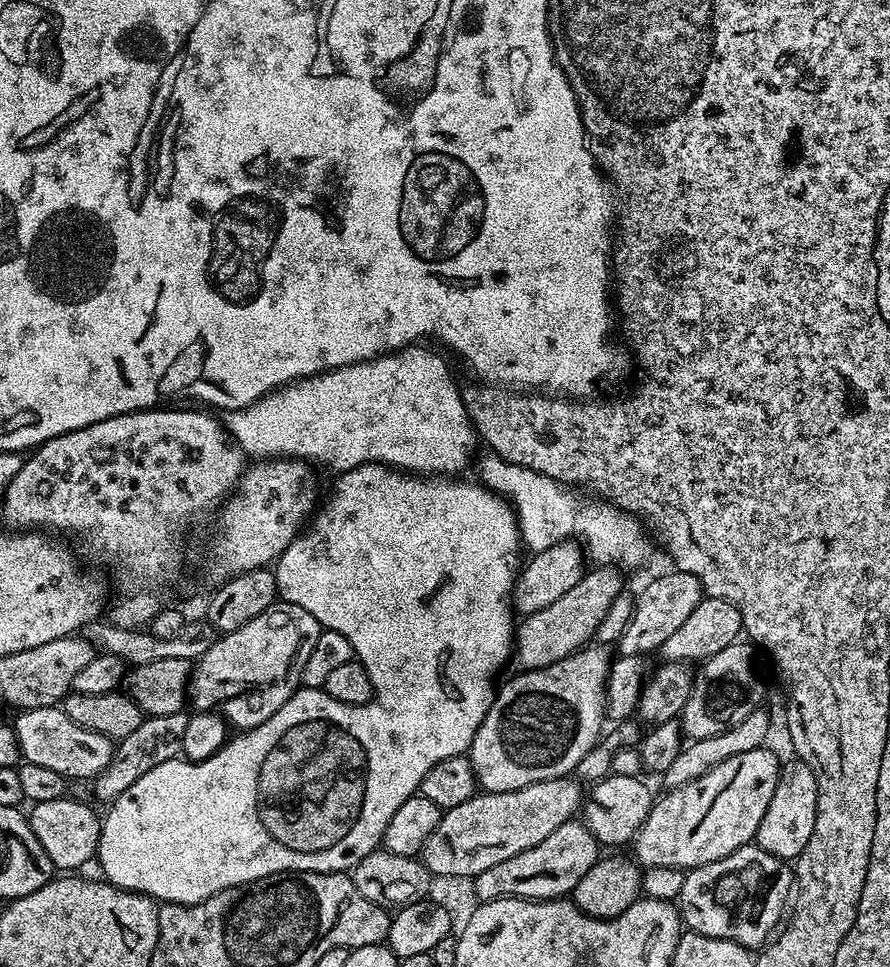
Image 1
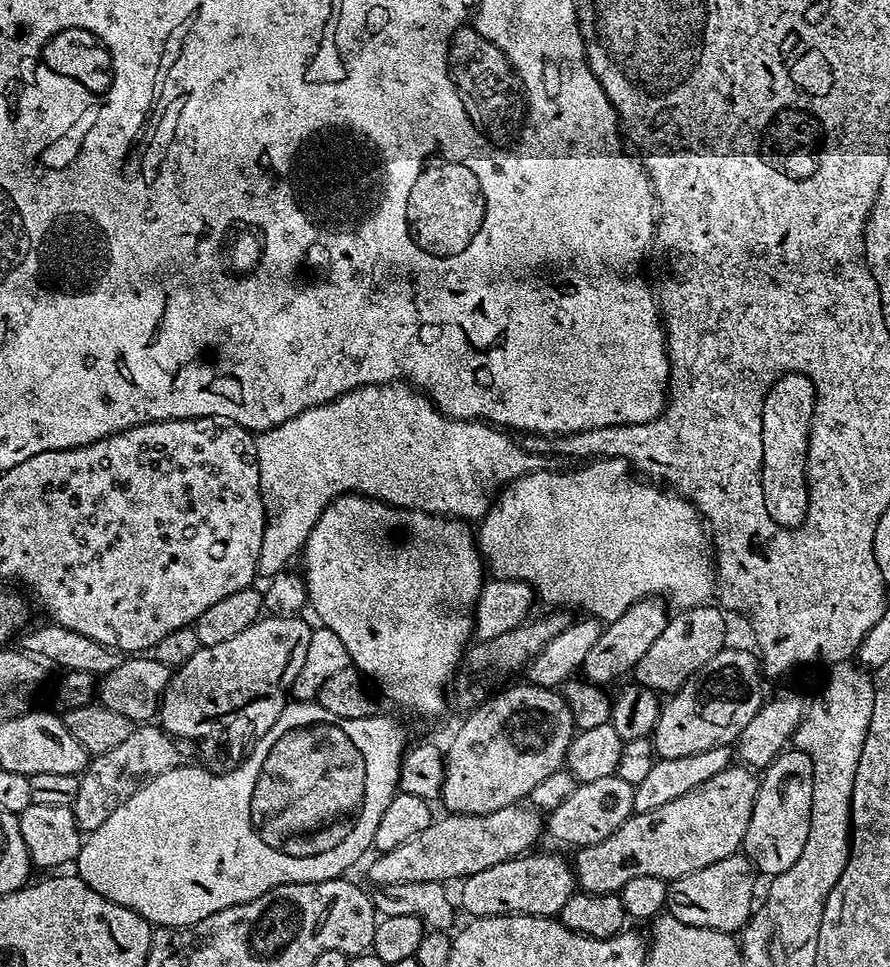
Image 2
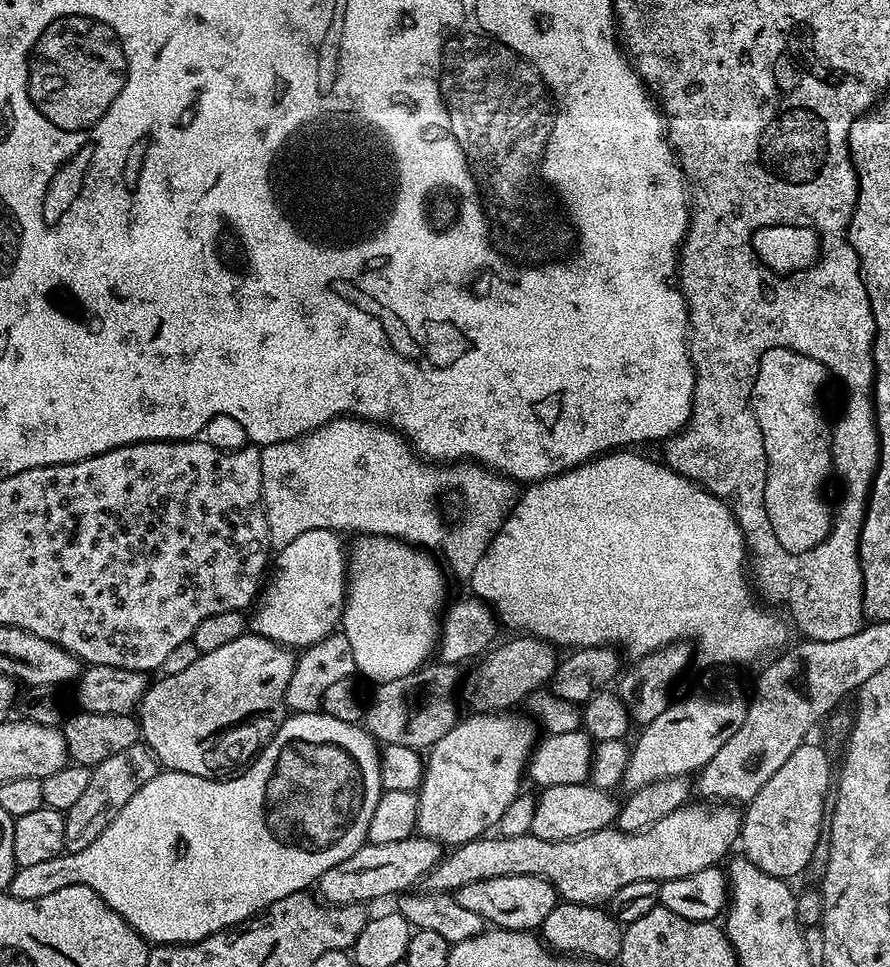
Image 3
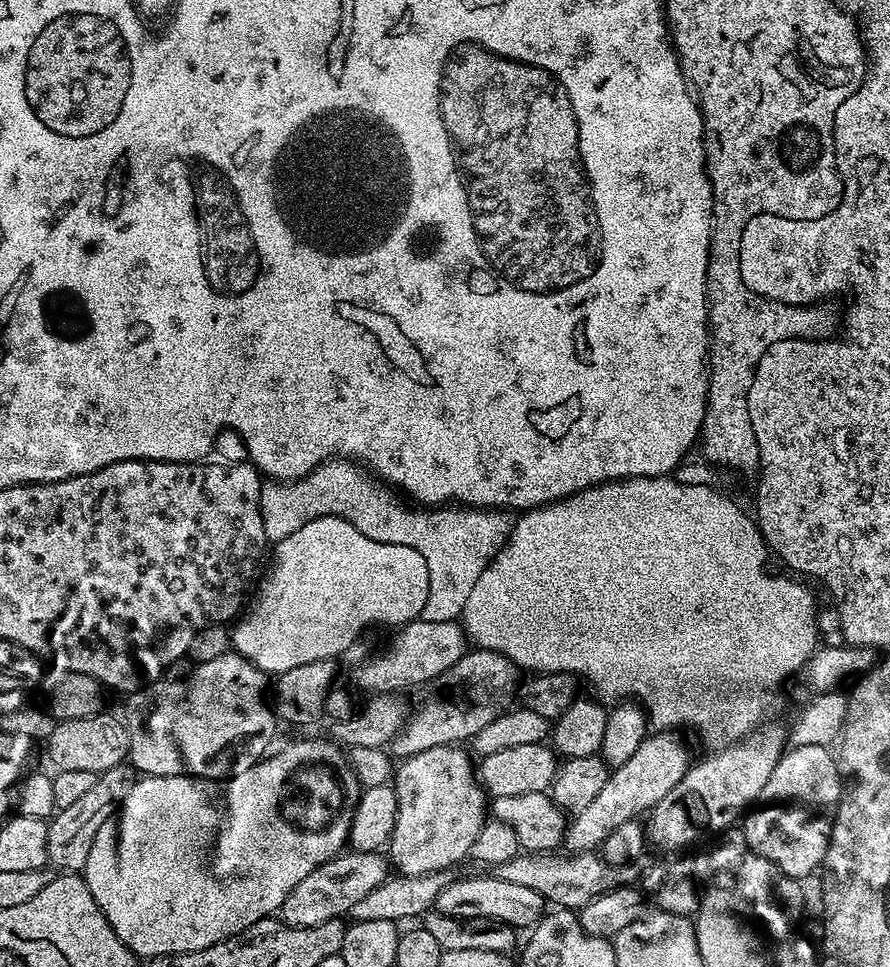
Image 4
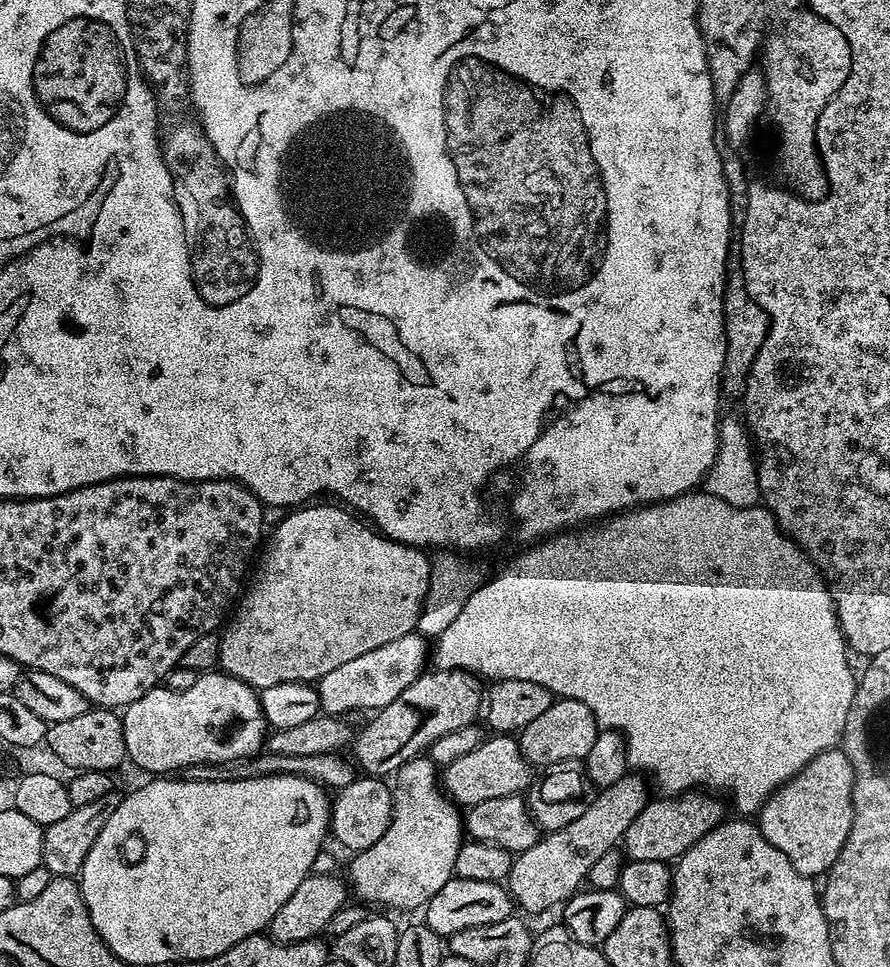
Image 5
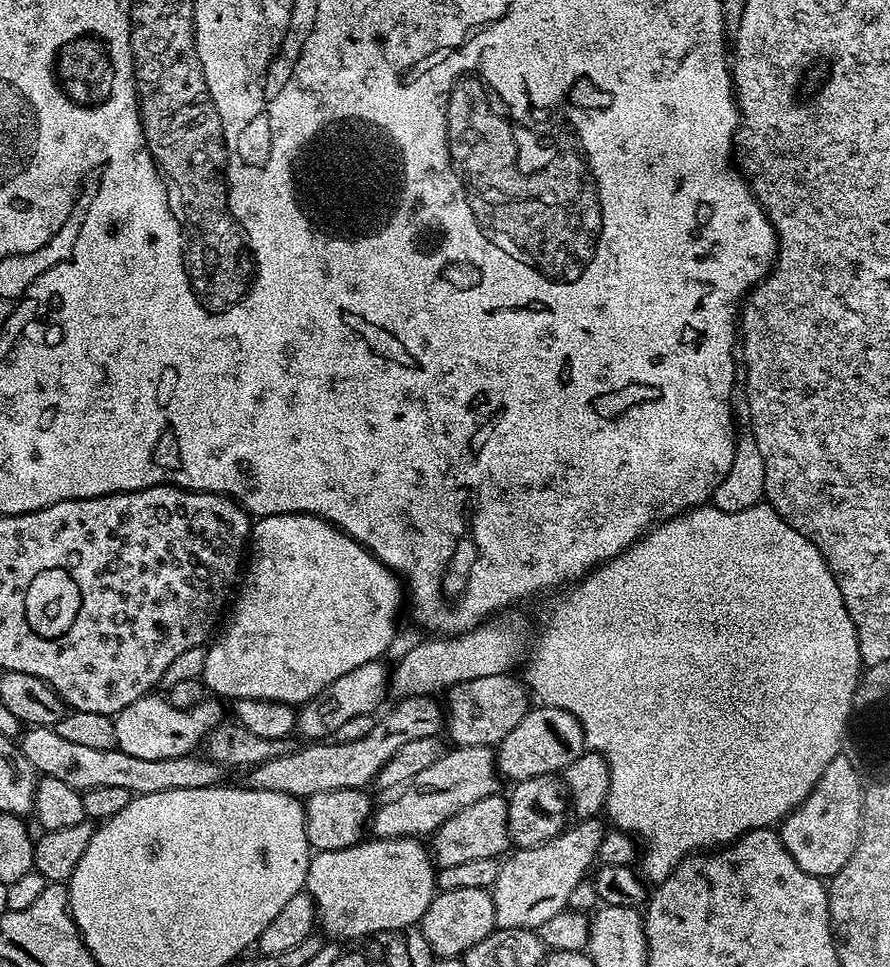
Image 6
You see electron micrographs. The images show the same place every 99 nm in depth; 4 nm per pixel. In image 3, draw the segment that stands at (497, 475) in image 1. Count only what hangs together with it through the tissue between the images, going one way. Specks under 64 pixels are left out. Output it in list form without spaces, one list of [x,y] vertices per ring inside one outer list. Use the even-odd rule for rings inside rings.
[[[639,451],[609,452],[597,456],[594,460],[589,460],[587,464],[579,464],[577,468],[572,468],[569,472],[559,472],[557,476],[529,483],[521,491],[520,499],[516,501],[514,510],[508,515],[496,537],[492,539],[492,545],[488,547],[486,554],[482,554],[478,567],[474,569],[470,581],[471,595],[477,600],[491,604],[492,611],[496,613],[499,623],[503,627],[505,624],[508,628],[516,628],[512,630],[520,634],[536,636],[540,640],[546,640],[549,644],[557,645],[564,650],[619,646],[621,649],[624,647],[632,655],[632,658],[639,658],[657,652],[659,648],[664,648],[667,644],[689,640],[694,645],[694,652],[698,660],[704,664],[752,664],[759,656],[767,657],[769,654],[783,649],[789,643],[789,621],[779,611],[765,606],[754,595],[749,577],[746,575],[744,535],[734,518],[732,509],[693,480],[679,476],[673,468],[668,467],[659,459],[651,460],[650,457],[639,456],[636,452]],[[736,608],[745,608],[752,615],[752,633],[745,640],[744,624],[740,621]]]

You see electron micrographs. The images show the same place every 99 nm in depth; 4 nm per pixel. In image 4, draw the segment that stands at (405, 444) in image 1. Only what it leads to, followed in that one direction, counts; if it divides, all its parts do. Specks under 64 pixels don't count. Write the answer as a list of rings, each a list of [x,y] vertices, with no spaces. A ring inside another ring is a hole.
[[[333,458],[325,460],[301,480],[269,479],[261,483],[262,526],[268,541],[275,545],[282,542],[282,538],[290,538],[290,534],[306,526],[306,522],[314,522],[314,518],[338,516],[358,526],[362,534],[375,541],[410,546],[426,558],[426,567],[430,569],[430,594],[426,594],[423,619],[430,622],[459,621],[482,570],[490,566],[498,550],[502,550],[510,538],[513,513],[499,508],[485,510],[471,506],[407,508],[399,498],[387,483],[381,482],[357,461]]]

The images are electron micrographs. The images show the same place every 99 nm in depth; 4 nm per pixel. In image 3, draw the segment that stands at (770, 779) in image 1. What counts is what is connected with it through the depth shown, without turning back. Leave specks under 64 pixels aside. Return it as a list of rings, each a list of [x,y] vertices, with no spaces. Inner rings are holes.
[[[720,802],[715,806],[705,806],[703,803],[685,803],[683,807],[666,815],[661,821],[654,822],[641,832],[621,832],[619,828],[603,828],[597,832],[591,832],[585,836],[576,836],[572,840],[543,840],[531,834],[527,836],[500,836],[496,840],[481,838],[471,840],[465,844],[455,845],[452,852],[443,855],[430,870],[430,874],[424,877],[422,884],[429,893],[446,892],[455,894],[462,886],[470,886],[470,882],[482,882],[486,878],[502,878],[514,874],[526,874],[537,876],[554,886],[557,897],[561,901],[570,904],[595,904],[607,905],[613,901],[620,888],[629,886],[632,882],[654,880],[663,882],[682,878],[690,874],[698,874],[698,870],[715,868],[721,862],[720,859],[731,850],[732,844],[737,843],[740,835],[742,816],[739,811],[735,812],[733,805],[728,802]]]

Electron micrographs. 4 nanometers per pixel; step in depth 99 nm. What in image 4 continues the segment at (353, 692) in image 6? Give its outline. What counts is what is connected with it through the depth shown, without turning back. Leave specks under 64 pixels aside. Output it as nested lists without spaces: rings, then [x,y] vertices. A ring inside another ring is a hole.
[[[423,618],[411,620],[399,629],[400,632],[392,640],[389,648],[381,650],[377,656],[368,656],[356,668],[356,684],[367,694],[382,692],[403,693],[404,688],[416,688],[419,684],[431,685],[458,658],[469,651],[470,640],[465,629],[455,620],[450,622],[430,622]]]

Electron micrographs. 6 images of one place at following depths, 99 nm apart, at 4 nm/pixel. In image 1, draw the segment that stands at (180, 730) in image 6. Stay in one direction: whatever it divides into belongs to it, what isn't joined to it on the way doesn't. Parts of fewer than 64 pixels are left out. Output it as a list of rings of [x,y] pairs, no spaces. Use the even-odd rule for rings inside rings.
[[[277,602],[271,604],[258,618],[246,622],[246,626],[238,626],[238,630],[225,632],[206,650],[206,654],[195,661],[190,677],[190,704],[196,712],[212,712],[221,716],[236,730],[247,730],[254,726],[262,726],[270,714],[277,712],[301,687],[300,675],[306,666],[306,658],[310,658],[310,650],[314,650],[314,642],[318,642],[318,634],[322,631],[314,614],[306,614],[302,606],[294,606]]]

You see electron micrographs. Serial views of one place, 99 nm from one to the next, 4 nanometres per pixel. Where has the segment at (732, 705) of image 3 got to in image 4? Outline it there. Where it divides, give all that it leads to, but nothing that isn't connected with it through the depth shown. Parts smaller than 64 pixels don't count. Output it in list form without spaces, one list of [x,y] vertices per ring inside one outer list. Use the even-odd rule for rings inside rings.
[[[660,730],[649,734],[638,750],[617,768],[612,768],[606,786],[602,786],[598,798],[590,806],[579,809],[567,825],[563,847],[569,853],[590,852],[599,849],[605,838],[618,830],[622,822],[630,822],[651,813],[661,801],[682,780],[688,772],[692,757],[683,742],[672,730]]]

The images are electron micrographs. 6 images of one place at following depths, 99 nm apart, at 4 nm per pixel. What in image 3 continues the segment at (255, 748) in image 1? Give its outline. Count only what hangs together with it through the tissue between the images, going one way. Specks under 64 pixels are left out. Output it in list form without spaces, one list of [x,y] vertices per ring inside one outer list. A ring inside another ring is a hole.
[[[363,534],[357,535],[353,540],[356,541],[350,544],[350,551],[347,553],[348,578],[342,631],[346,638],[350,638],[357,673],[376,684],[385,684],[394,678],[406,678],[406,674],[415,674],[429,663],[431,656],[428,655],[431,652],[433,655],[437,647],[440,621],[446,608],[446,603],[444,604],[445,569],[431,551],[418,548],[414,544],[405,544],[403,540]],[[324,711],[293,712],[285,715],[280,729],[270,738],[268,745],[261,748],[239,774],[231,778],[207,780],[194,774],[160,770],[126,802],[126,806],[122,806],[114,822],[110,822],[110,826],[106,826],[106,830],[102,830],[102,834],[98,834],[98,838],[94,838],[94,842],[90,842],[86,850],[65,851],[54,858],[46,858],[46,862],[38,862],[35,866],[17,867],[6,891],[14,898],[43,898],[46,894],[54,894],[54,890],[62,890],[62,886],[90,886],[90,890],[98,893],[149,945],[197,944],[210,934],[227,932],[243,925],[245,920],[259,916],[265,908],[290,894],[311,889],[311,884],[313,887],[320,876],[326,874],[326,870],[338,866],[338,862],[346,862],[346,858],[350,858],[350,854],[357,852],[367,841],[370,817],[374,814],[374,806],[378,806],[381,791],[380,748],[367,728],[359,723],[344,722]]]

